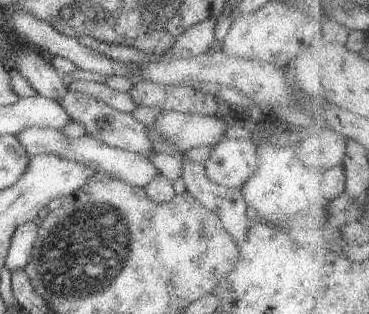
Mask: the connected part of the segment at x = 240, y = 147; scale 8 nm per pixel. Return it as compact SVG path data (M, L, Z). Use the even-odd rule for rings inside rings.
M223 137L212 146L204 173L211 182L230 189L240 189L257 170L257 145L248 138Z

